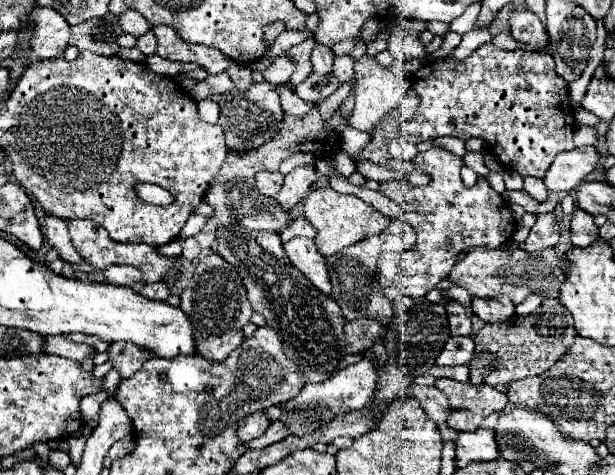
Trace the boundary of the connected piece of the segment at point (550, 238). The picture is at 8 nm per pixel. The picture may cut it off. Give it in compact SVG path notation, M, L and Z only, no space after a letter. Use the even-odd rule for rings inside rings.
M545 213L537 215L537 223L531 227L531 233L523 243L523 249L527 253L537 253L547 247L555 247L557 243L559 243L559 225L555 213Z

